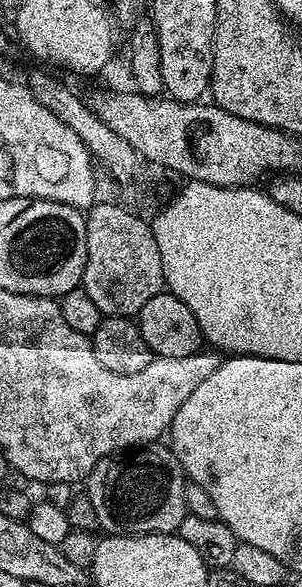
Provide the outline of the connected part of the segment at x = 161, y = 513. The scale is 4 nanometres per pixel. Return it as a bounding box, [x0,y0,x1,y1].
[86,444,188,534]

